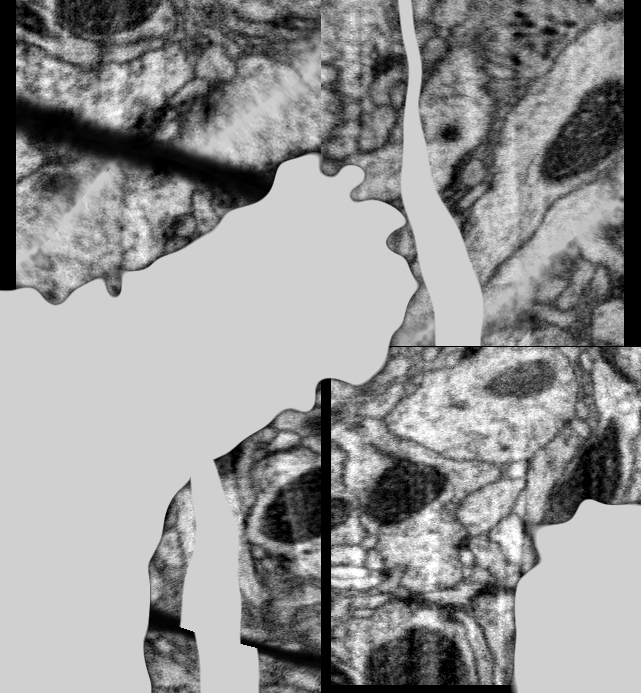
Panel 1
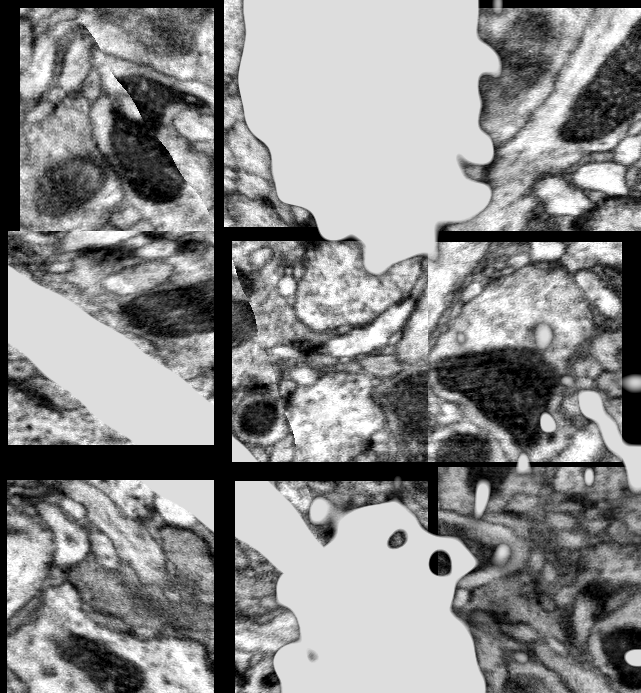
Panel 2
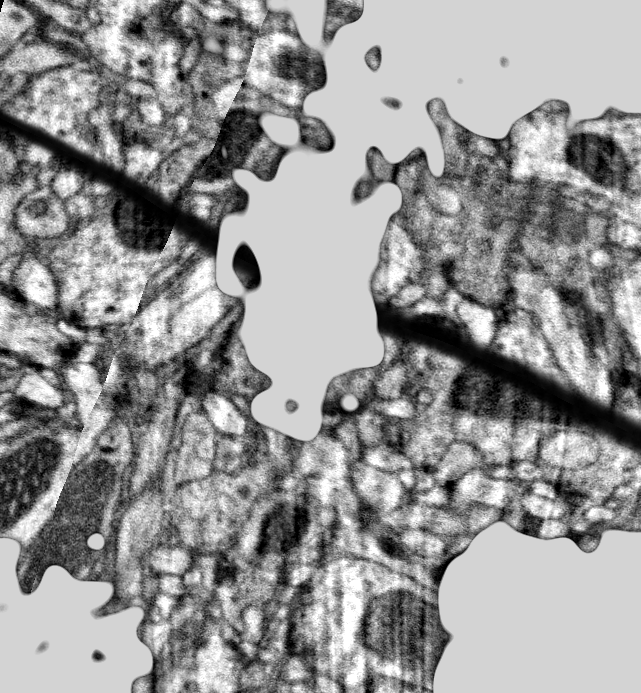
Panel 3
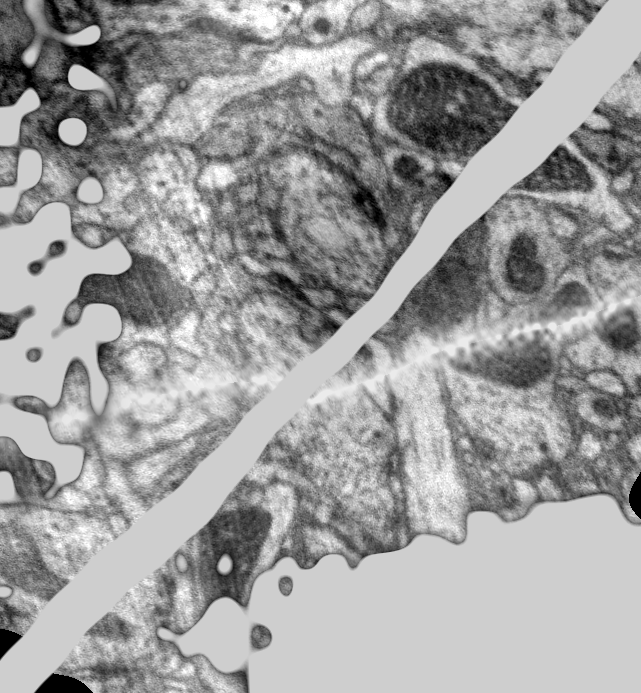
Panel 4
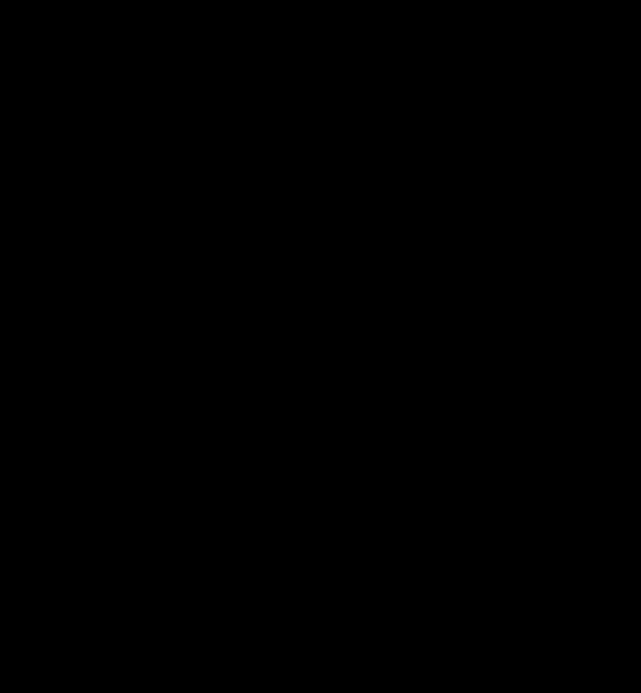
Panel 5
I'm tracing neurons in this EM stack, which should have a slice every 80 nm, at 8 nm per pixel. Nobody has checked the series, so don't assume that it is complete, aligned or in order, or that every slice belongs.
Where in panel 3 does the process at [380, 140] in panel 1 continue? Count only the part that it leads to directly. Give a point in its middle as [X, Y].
[194, 455]

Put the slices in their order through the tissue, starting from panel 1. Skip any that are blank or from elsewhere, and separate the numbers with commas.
1, 4, 2, 3

